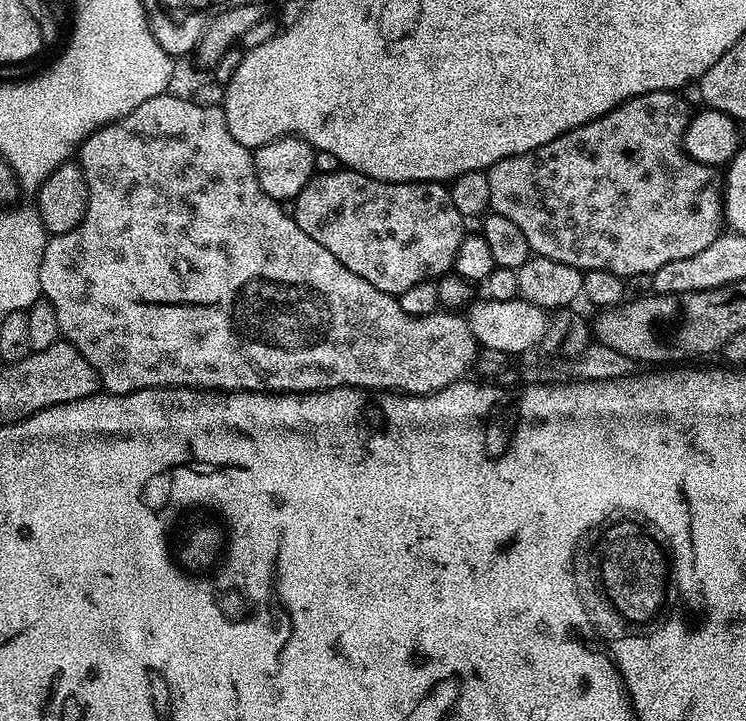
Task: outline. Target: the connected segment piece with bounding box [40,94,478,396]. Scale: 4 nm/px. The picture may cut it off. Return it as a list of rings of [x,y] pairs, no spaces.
[[[169,94],[155,96],[146,102],[142,102],[142,106],[138,106],[138,110],[118,118],[112,124],[102,126],[97,132],[85,138],[84,143],[78,149],[78,163],[84,170],[86,186],[88,187],[86,218],[82,218],[82,222],[78,227],[66,234],[48,236],[48,244],[44,247],[42,266],[40,267],[40,290],[43,299],[49,300],[54,306],[54,314],[58,314],[58,326],[60,327],[61,337],[67,343],[73,344],[78,350],[78,354],[82,354],[82,358],[86,358],[86,362],[90,362],[90,366],[94,366],[94,370],[100,375],[103,391],[114,396],[130,394],[131,392],[146,390],[147,388],[203,388],[205,390],[219,390],[222,392],[317,392],[327,388],[340,388],[345,384],[351,388],[395,390],[409,396],[424,396],[427,392],[437,392],[453,384],[456,380],[465,379],[473,367],[478,351],[476,339],[470,330],[467,319],[452,310],[437,310],[428,316],[411,316],[406,314],[406,310],[402,310],[397,297],[378,290],[378,286],[370,286],[370,282],[366,282],[366,278],[358,278],[358,274],[346,270],[346,266],[342,266],[342,262],[338,262],[338,258],[334,258],[334,254],[330,254],[330,250],[326,250],[326,246],[318,246],[318,242],[314,242],[314,238],[310,238],[310,234],[306,234],[306,230],[302,230],[298,226],[296,219],[289,213],[287,216],[280,209],[283,208],[281,201],[270,198],[270,194],[266,194],[262,190],[262,186],[258,186],[258,178],[254,170],[254,162],[252,161],[252,152],[246,146],[242,146],[242,142],[238,142],[238,138],[234,138],[234,134],[230,134],[230,130],[226,126],[223,107],[216,105],[215,108],[212,104],[196,103],[195,99],[184,99]]]

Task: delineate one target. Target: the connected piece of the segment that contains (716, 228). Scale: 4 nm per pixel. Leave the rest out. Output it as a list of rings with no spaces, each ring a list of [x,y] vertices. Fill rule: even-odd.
[[[651,92],[635,96],[632,100],[619,104],[605,116],[591,120],[589,124],[578,126],[550,142],[546,146],[538,146],[526,154],[518,154],[510,158],[502,158],[498,163],[487,169],[490,182],[490,208],[491,211],[502,214],[502,218],[510,218],[526,234],[526,242],[530,242],[533,253],[537,256],[554,258],[554,262],[566,262],[566,266],[579,268],[581,272],[590,270],[610,270],[614,274],[631,278],[631,276],[644,276],[656,272],[666,262],[678,262],[678,258],[691,258],[710,246],[722,234],[724,218],[724,185],[715,167],[703,164],[684,153],[684,131],[690,119],[688,104],[683,100],[683,95],[676,92]]]

